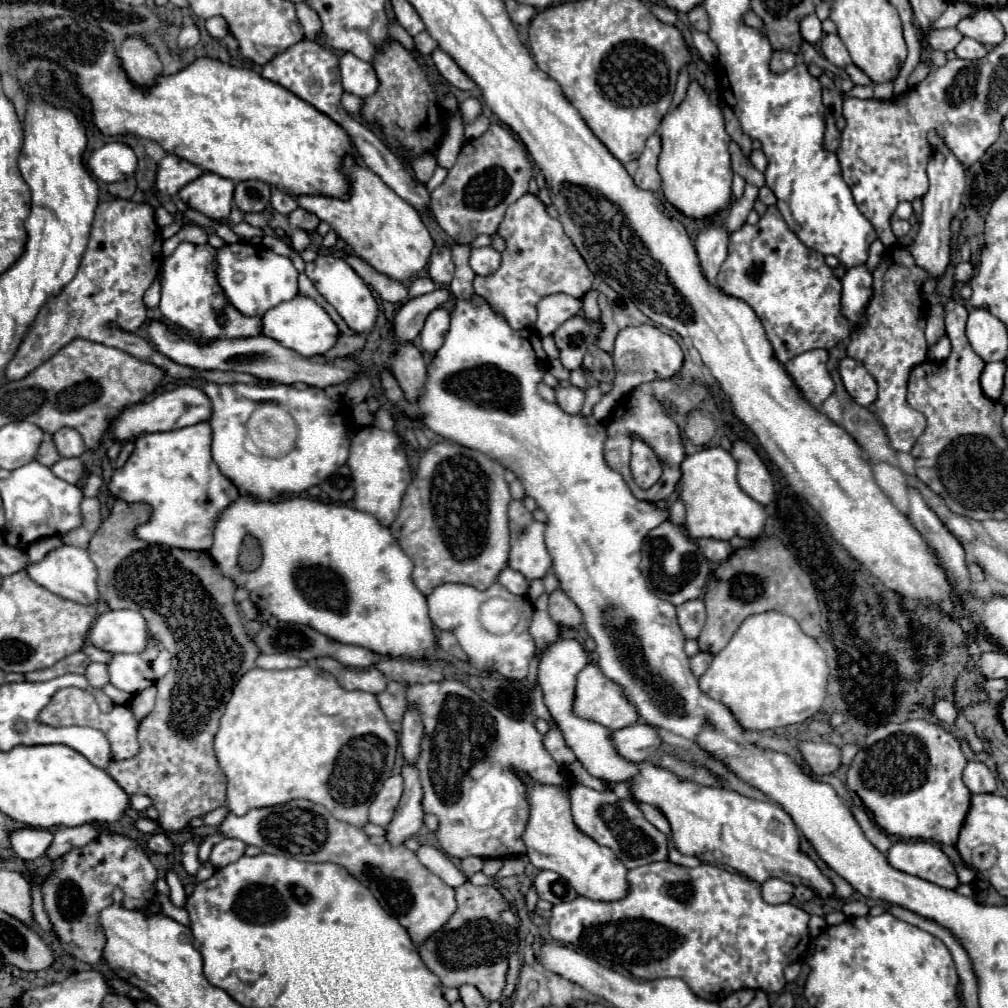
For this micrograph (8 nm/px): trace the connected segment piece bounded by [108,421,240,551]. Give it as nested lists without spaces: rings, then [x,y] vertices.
[[[206,421],[176,431],[140,435],[136,439],[136,449],[126,465],[114,471],[108,493],[128,503],[144,501],[152,505],[152,519],[134,529],[138,539],[152,545],[208,551],[216,515],[240,495],[234,483],[212,461],[210,441],[212,433]]]

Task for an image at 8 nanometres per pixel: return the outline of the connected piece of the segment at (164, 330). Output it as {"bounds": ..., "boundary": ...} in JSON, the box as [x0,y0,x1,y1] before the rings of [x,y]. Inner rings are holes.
{"bounds":[148,321,358,387],"boundary":[[[152,321],[148,325],[148,335],[156,349],[166,355],[168,359],[194,367],[194,369],[222,369],[222,371],[240,371],[240,373],[250,373],[258,379],[272,381],[272,383],[306,383],[312,387],[328,387],[336,385],[342,381],[348,381],[358,373],[358,367],[352,359],[334,359],[334,361],[324,361],[324,357],[316,355],[312,359],[298,355],[296,351],[288,351],[274,339],[268,339],[266,335],[256,335],[256,337],[244,337],[244,339],[218,339],[218,341],[196,341],[190,337],[182,337],[174,331],[170,331],[164,323]]]}

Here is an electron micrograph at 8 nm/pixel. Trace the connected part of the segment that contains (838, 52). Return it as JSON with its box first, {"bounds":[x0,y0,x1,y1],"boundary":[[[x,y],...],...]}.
{"bounds":[820,35,852,67],"boundary":[[[824,35],[820,47],[822,47],[824,57],[832,65],[844,67],[844,65],[850,65],[852,63],[852,59],[850,59],[850,55],[848,55],[848,51],[846,51],[846,47],[844,47],[844,43],[842,43],[842,39],[838,35]]]}

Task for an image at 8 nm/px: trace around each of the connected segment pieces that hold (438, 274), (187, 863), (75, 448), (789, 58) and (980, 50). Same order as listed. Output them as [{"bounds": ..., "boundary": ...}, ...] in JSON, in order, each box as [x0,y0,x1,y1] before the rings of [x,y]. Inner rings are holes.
[{"bounds":[428,247,454,285],"boundary":[[[436,247],[432,251],[432,259],[430,259],[428,271],[430,271],[430,277],[436,283],[450,285],[450,281],[454,279],[454,263],[452,263],[448,247]]]},{"bounds":[180,839,200,875],"boundary":[[[188,839],[180,845],[180,855],[182,855],[182,865],[190,875],[196,875],[200,861],[198,861],[198,843],[194,839]]]},{"bounds":[52,427,86,457],"boundary":[[[68,427],[56,431],[52,435],[52,441],[54,441],[60,457],[80,457],[86,449],[80,433],[74,429],[68,429]]]},{"bounds":[770,51,796,73],"boundary":[[[774,51],[770,69],[772,73],[784,73],[796,65],[796,55],[794,53],[784,53],[784,51]]]},{"bounds":[954,37,988,59],"boundary":[[[964,37],[964,39],[956,45],[954,53],[956,53],[956,57],[962,57],[962,59],[980,59],[980,57],[984,57],[988,51],[986,51],[986,47],[984,47],[982,43],[978,43],[976,39]]]}]

